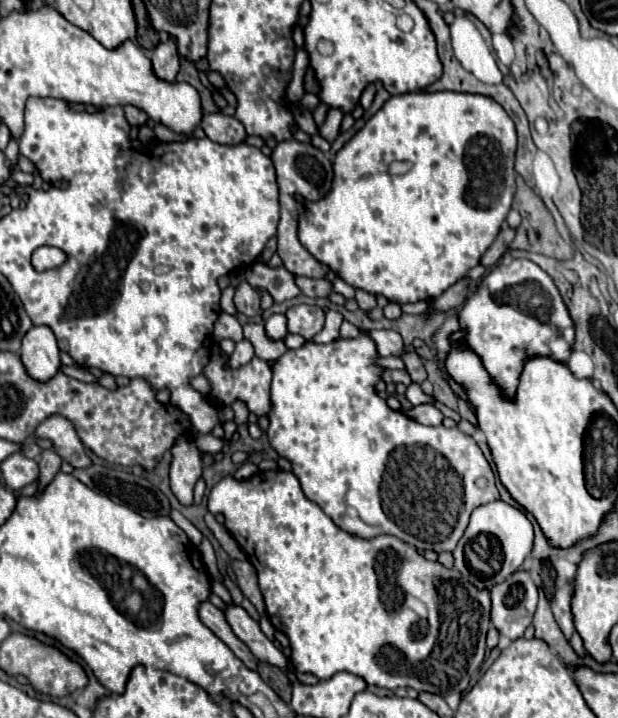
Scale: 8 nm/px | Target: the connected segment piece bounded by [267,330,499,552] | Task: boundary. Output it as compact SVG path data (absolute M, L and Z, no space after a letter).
M359 330L357 338L337 338L329 344L317 344L317 342L305 342L303 346L296 350L287 350L279 360L275 360L273 364L273 382L271 382L271 410L269 410L269 428L267 428L267 438L269 444L273 446L273 450L279 456L285 456L291 462L293 474L297 476L303 494L313 500L315 504L321 506L321 510L343 530L361 536L361 538L375 538L379 534L393 534L401 540L405 540L407 544L415 546L419 552L423 550L435 550L435 552L453 552L457 542L461 540L467 524L469 524L469 516L471 512L487 502L497 500L499 492L495 486L495 476L493 470L489 466L489 462L485 460L481 448L477 446L477 442L463 434L457 426L455 428L445 428L445 426L425 426L419 424L417 420L409 418L407 414L399 412L399 410L391 410L387 406L387 402L375 392L375 384L381 380L383 368L377 366L377 346L371 340L367 330Z

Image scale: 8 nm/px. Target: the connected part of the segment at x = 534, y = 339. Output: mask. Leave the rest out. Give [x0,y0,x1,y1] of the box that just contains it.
[459,258,575,398]

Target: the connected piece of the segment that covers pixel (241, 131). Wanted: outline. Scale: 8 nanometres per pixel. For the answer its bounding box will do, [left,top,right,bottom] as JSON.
[201,112,247,146]

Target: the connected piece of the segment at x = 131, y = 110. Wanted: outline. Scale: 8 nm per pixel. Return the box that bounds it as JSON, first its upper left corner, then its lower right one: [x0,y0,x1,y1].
[123,104,147,126]

